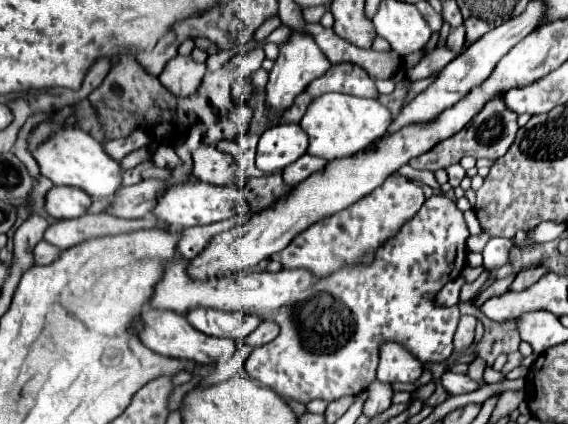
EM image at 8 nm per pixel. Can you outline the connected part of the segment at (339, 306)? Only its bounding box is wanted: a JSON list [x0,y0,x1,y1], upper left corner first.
[151,195,469,403]

